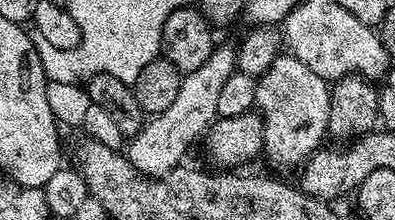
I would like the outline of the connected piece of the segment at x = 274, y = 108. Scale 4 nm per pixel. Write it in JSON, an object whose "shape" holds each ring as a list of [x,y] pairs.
{"shape":[[[290,53],[278,54],[273,63],[265,69],[263,75],[258,77],[255,84],[255,107],[263,116],[263,128],[265,129],[262,154],[267,155],[268,161],[273,166],[302,168],[308,157],[324,146],[328,138],[330,96],[331,89],[328,80],[317,77],[317,73],[309,69],[309,65],[301,65],[297,56]]]}

